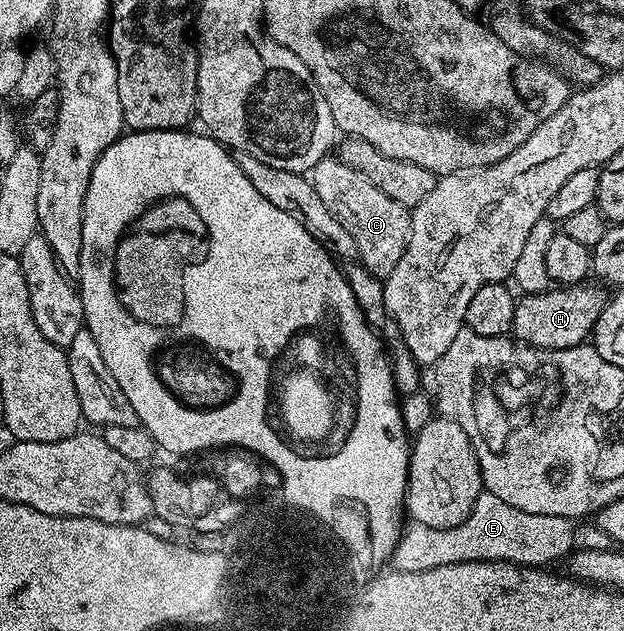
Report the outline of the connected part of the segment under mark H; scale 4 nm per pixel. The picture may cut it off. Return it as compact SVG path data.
M584 282L582 284L568 284L566 286L552 286L546 292L529 292L520 295L515 301L511 332L514 339L532 348L572 348L578 344L588 343L589 337L594 333L595 323L606 306L608 293L598 288L598 283Z

